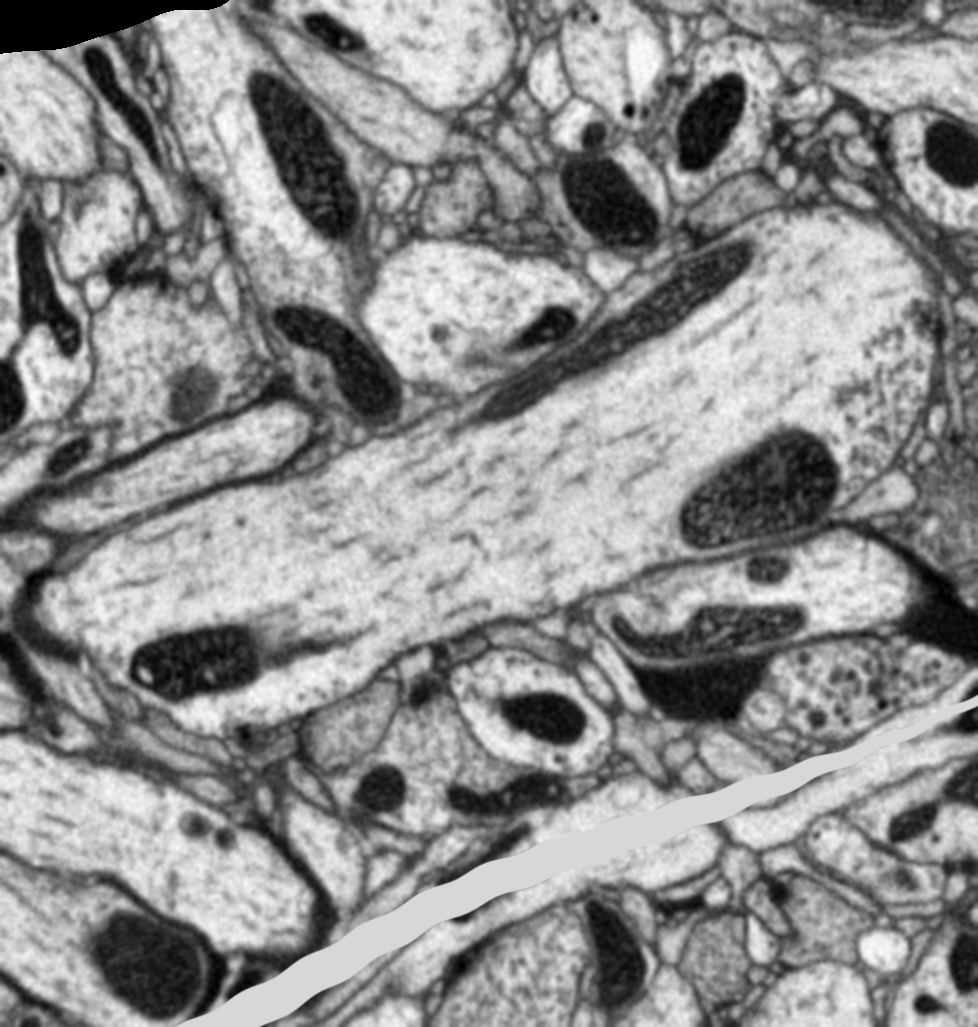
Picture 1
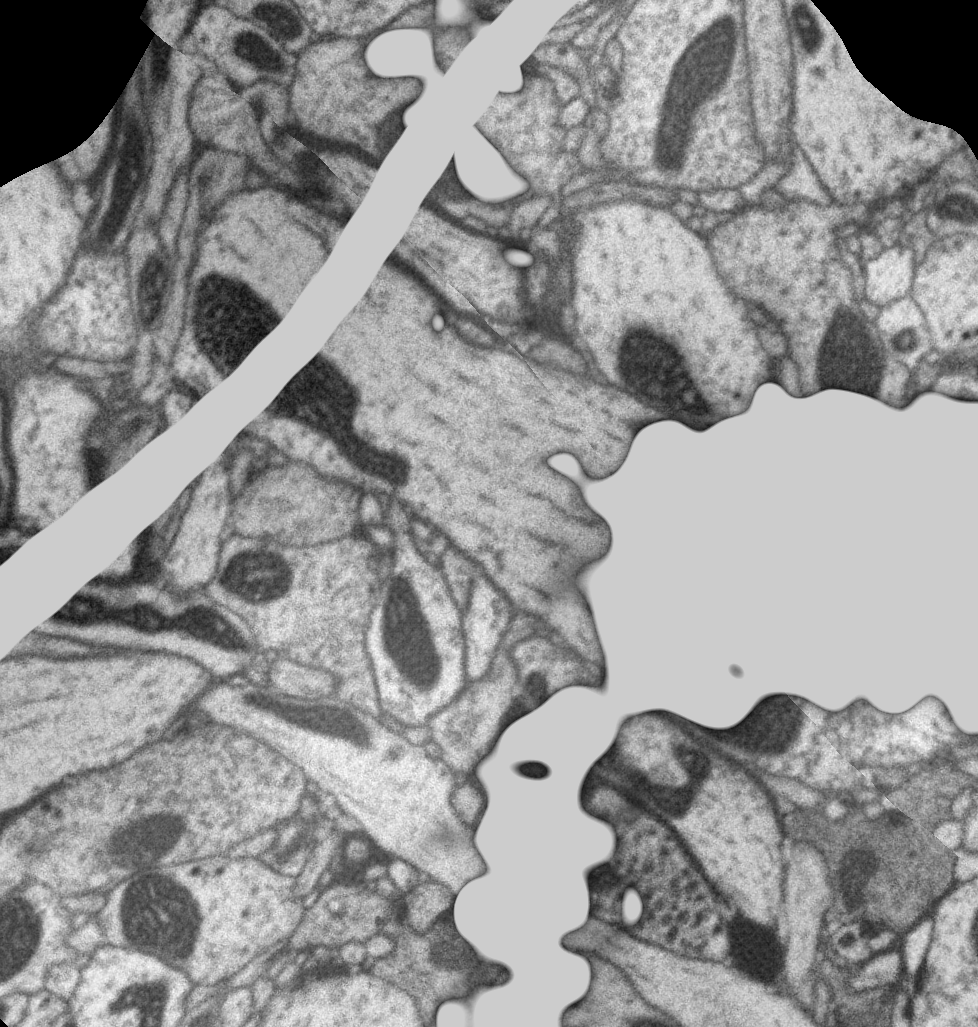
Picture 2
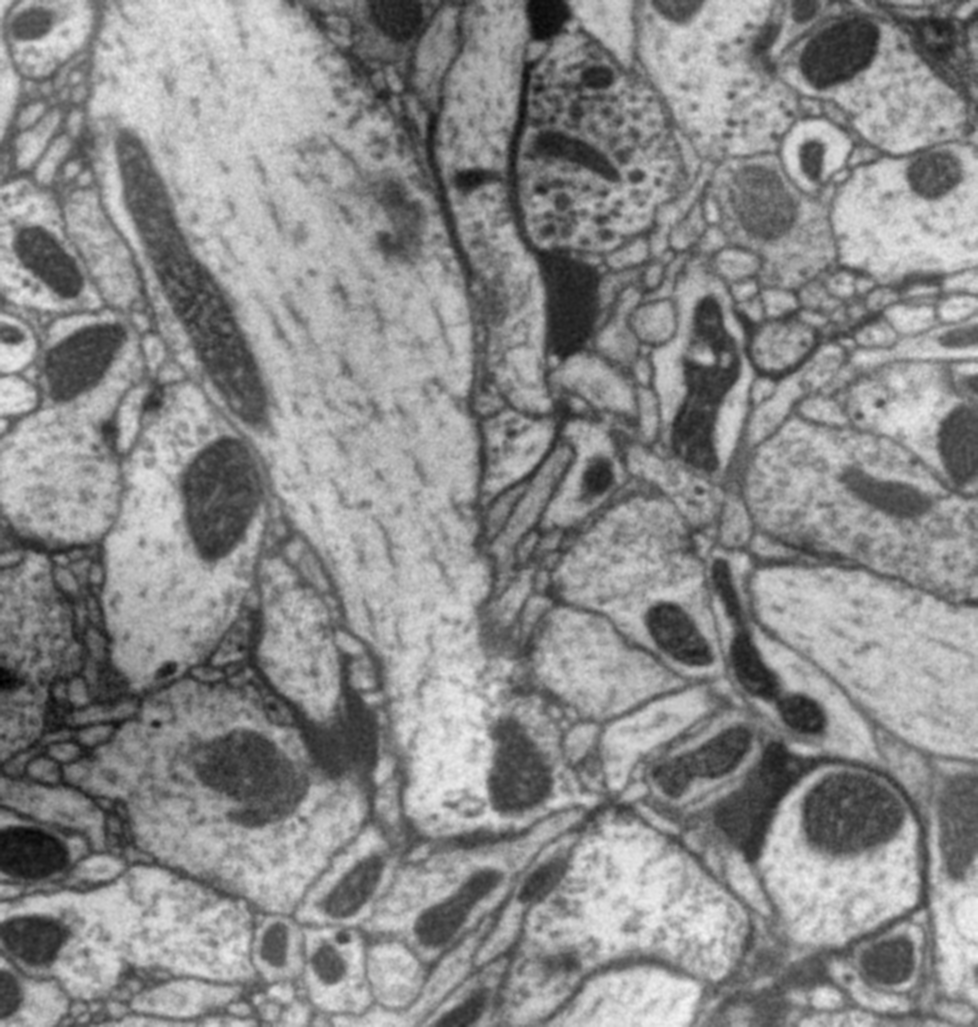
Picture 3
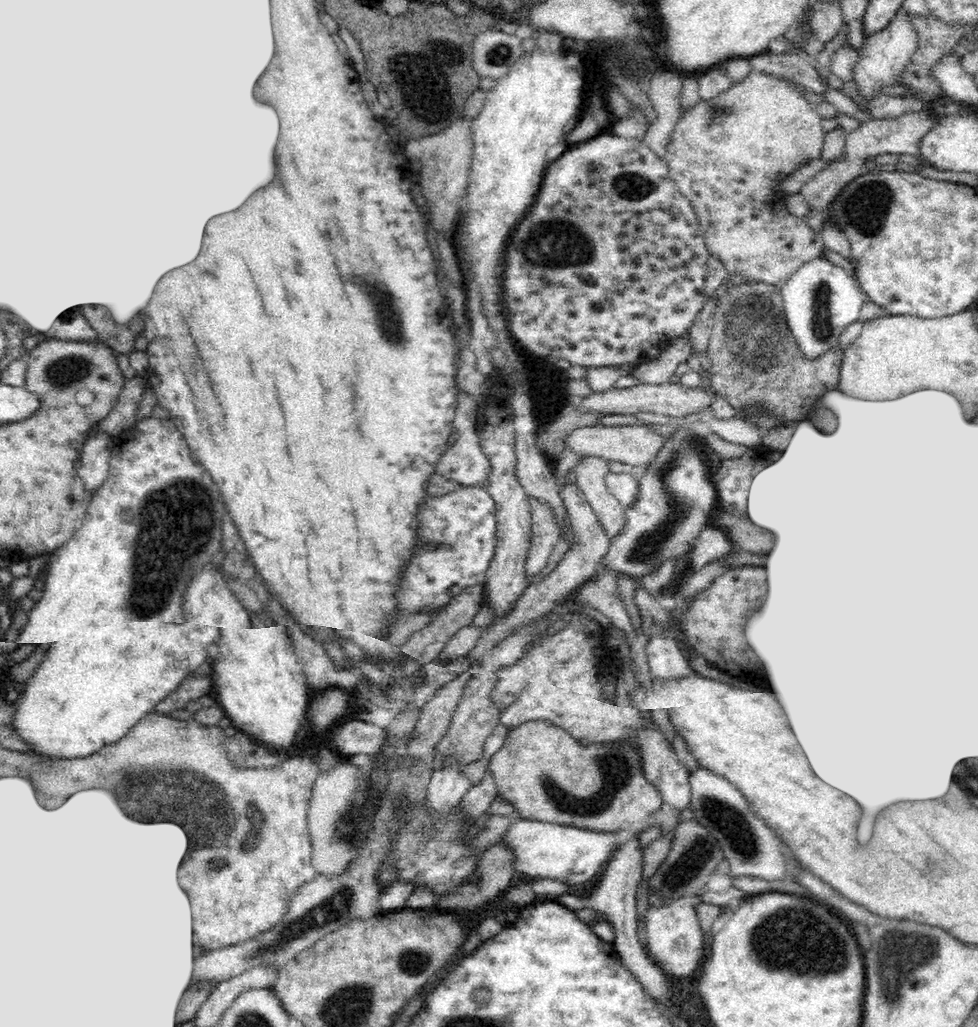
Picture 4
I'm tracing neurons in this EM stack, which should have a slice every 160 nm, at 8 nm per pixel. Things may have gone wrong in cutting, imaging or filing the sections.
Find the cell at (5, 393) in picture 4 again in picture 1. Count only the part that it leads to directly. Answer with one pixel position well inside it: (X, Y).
(545, 80)

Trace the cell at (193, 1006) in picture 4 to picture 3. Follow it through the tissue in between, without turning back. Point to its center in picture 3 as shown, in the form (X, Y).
(187, 999)

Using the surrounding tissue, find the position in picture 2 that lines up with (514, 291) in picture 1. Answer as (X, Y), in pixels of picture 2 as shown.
(716, 358)

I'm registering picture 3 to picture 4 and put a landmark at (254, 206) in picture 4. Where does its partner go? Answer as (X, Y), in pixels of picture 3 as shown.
(238, 152)

